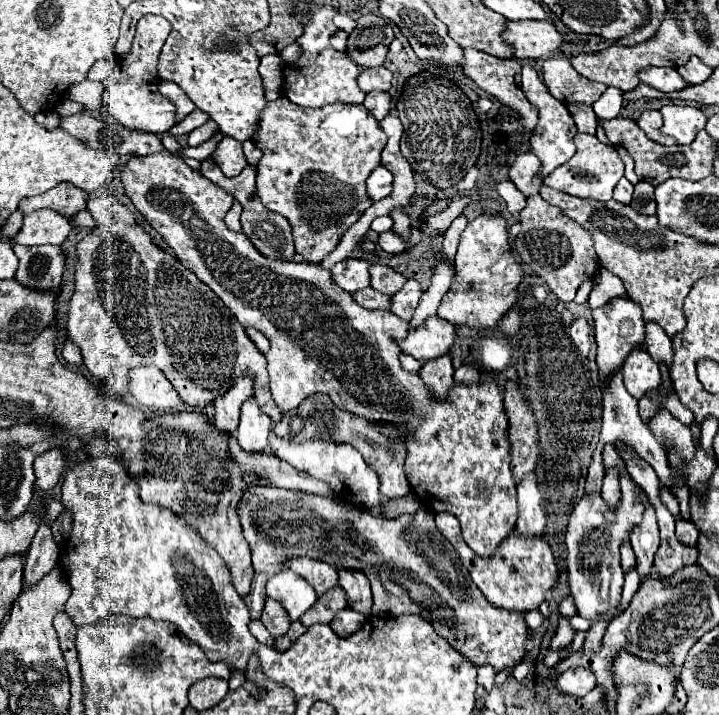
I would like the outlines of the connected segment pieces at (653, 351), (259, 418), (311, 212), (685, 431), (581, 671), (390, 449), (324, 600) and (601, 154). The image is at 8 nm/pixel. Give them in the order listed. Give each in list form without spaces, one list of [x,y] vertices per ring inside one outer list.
[[[656,323],[646,325],[646,343],[648,343],[650,357],[656,363],[664,363],[670,371],[670,363],[672,363],[672,357],[674,357],[672,341],[666,337],[666,333]]]
[[[254,397],[242,405],[240,425],[236,431],[238,445],[248,453],[262,453],[268,447],[268,433],[272,431],[272,419],[260,411]]]
[[[280,95],[276,101],[266,105],[266,111],[262,111],[262,123],[258,123],[258,131],[254,133],[252,141],[264,153],[256,175],[258,197],[270,211],[284,215],[290,221],[296,253],[310,263],[320,263],[328,253],[336,249],[350,225],[354,225],[374,203],[366,193],[366,179],[380,165],[386,133],[360,103],[336,103],[322,109],[302,109]]]
[[[662,409],[660,413],[656,413],[654,421],[648,423],[648,427],[652,429],[654,437],[664,443],[668,441],[668,445],[664,445],[664,449],[672,449],[672,451],[678,451],[684,459],[692,459],[694,453],[696,453],[696,447],[692,443],[692,437],[690,437],[690,429],[686,425],[682,425],[678,419],[674,419],[666,409]]]
[[[572,667],[572,669],[566,669],[564,673],[560,673],[560,677],[556,679],[556,685],[560,687],[562,693],[568,693],[574,697],[584,697],[588,691],[594,689],[596,679],[590,669]]]
[[[322,393],[312,395],[298,409],[284,413],[282,421],[276,423],[276,427],[274,427],[274,433],[282,439],[296,441],[296,443],[304,443],[304,441],[312,441],[312,439],[330,439],[330,437],[336,443],[350,443],[364,455],[366,463],[372,465],[376,471],[382,471],[382,459],[404,459],[404,447],[396,439],[396,429],[392,431],[390,425],[388,427],[370,425],[370,423],[366,423],[366,419],[340,411],[330,401],[330,397],[322,395]]]
[[[340,585],[326,591],[322,597],[316,599],[314,607],[306,611],[298,621],[302,625],[314,625],[314,623],[330,623],[340,609],[346,609],[346,593]]]
[[[578,133],[574,137],[574,143],[576,143],[574,157],[570,161],[566,161],[562,167],[554,169],[544,179],[544,185],[558,189],[558,191],[564,191],[564,193],[574,195],[574,197],[582,197],[582,199],[610,201],[616,183],[624,177],[624,163],[618,157],[616,149],[612,145],[600,143],[594,135],[586,135],[586,133]]]

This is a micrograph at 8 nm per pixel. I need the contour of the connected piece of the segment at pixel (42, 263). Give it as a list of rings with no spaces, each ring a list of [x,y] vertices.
[[[18,243],[12,245],[16,257],[20,259],[16,281],[32,289],[56,289],[62,281],[66,257],[58,245],[38,245],[38,247],[22,247]]]

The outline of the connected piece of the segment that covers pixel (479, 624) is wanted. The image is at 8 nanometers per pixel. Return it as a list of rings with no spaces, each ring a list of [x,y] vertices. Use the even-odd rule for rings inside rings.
[[[254,485],[242,495],[238,505],[238,515],[242,521],[242,531],[246,541],[252,549],[252,563],[254,563],[254,581],[252,591],[244,599],[250,617],[260,619],[264,607],[264,585],[266,581],[284,569],[284,561],[292,557],[310,557],[324,563],[330,563],[336,569],[350,569],[362,571],[370,585],[374,597],[374,613],[382,615],[388,613],[392,617],[414,613],[426,617],[432,625],[446,625],[446,639],[452,647],[462,651],[470,663],[482,667],[492,665],[496,675],[508,673],[516,667],[526,655],[526,639],[528,639],[528,625],[522,615],[508,613],[498,609],[486,601],[482,591],[470,579],[470,573],[462,567],[462,561],[450,541],[436,529],[434,513],[420,509],[416,515],[402,515],[398,519],[384,519],[382,515],[372,515],[370,511],[360,511],[360,507],[352,507],[342,499],[330,499],[320,495],[308,495],[302,491],[288,491],[276,489],[270,485]]]

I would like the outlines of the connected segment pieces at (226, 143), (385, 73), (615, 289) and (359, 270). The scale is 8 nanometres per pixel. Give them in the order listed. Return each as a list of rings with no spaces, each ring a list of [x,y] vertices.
[[[224,137],[218,145],[218,149],[214,151],[212,155],[214,163],[222,169],[222,173],[226,177],[236,177],[240,175],[240,171],[248,165],[246,163],[246,157],[242,153],[242,143],[238,143],[236,139],[230,139],[230,137]]]
[[[372,67],[372,69],[364,69],[358,75],[358,87],[368,93],[368,91],[388,91],[390,89],[390,81],[392,81],[392,71],[388,71],[386,67]]]
[[[600,267],[594,277],[594,289],[588,297],[588,305],[592,309],[598,309],[598,307],[604,307],[606,303],[610,303],[610,299],[618,299],[618,297],[626,297],[626,289],[624,289],[622,281],[616,275],[612,275],[610,271],[606,271],[604,267]]]
[[[344,259],[334,265],[332,279],[338,287],[344,287],[348,293],[356,293],[364,287],[370,287],[370,273],[368,273],[370,263],[364,259]]]

